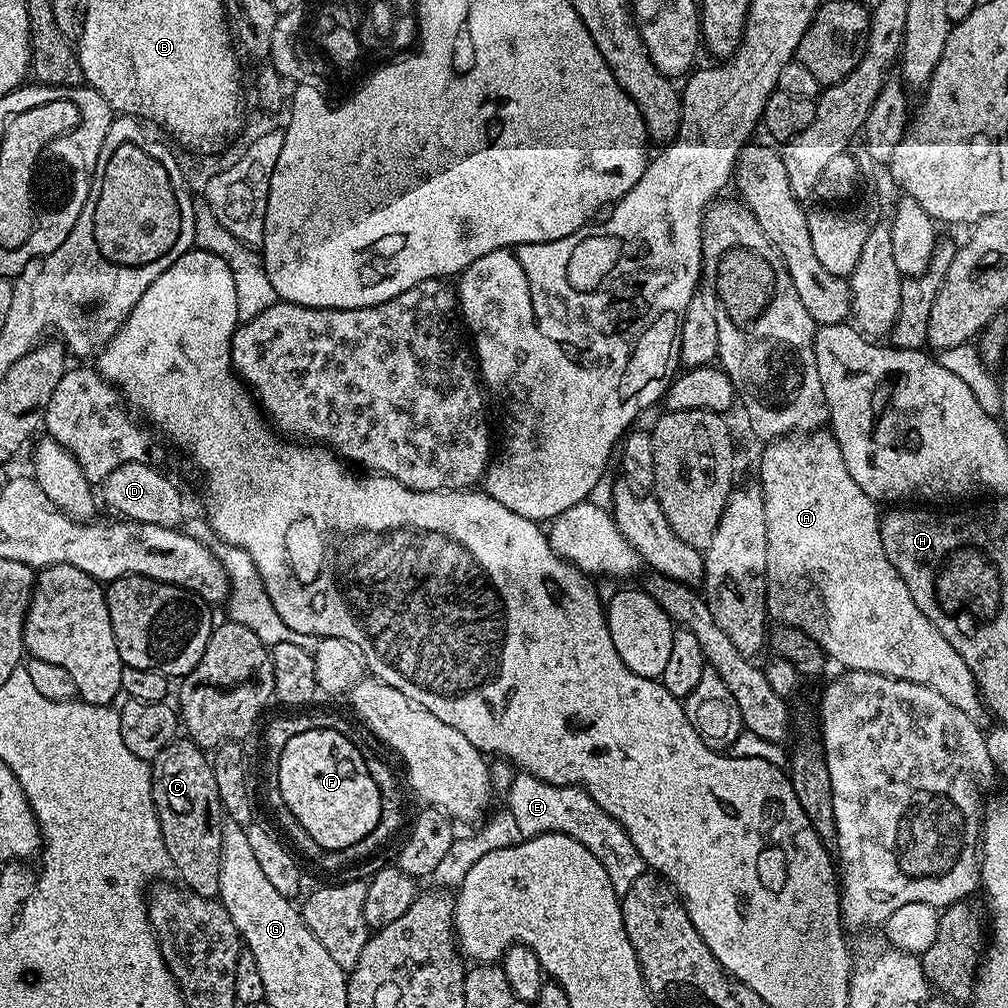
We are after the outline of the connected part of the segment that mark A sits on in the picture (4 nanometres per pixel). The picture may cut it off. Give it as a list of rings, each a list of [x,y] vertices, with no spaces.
[[[816,430],[811,434],[789,434],[771,441],[765,448],[768,449],[760,456],[758,487],[761,494],[764,495],[764,509],[766,510],[766,576],[768,578],[769,617],[781,625],[797,628],[799,632],[810,634],[810,638],[814,638],[818,642],[818,646],[822,646],[825,655],[831,661],[833,659],[838,662],[839,667],[847,671],[882,673],[883,676],[892,676],[896,680],[909,680],[915,684],[921,684],[942,694],[942,698],[946,698],[946,702],[950,702],[950,706],[958,706],[958,710],[962,710],[962,714],[980,718],[980,715],[986,712],[986,708],[982,703],[980,689],[976,687],[974,674],[966,666],[960,652],[954,650],[950,646],[950,642],[946,642],[946,638],[942,638],[940,631],[926,618],[926,614],[922,614],[922,610],[918,610],[918,606],[914,606],[914,598],[910,598],[910,590],[906,590],[902,578],[894,570],[894,566],[882,546],[880,516],[878,511],[876,512],[877,501],[868,497],[862,487],[858,486],[854,478],[850,476],[846,462],[843,461],[842,450],[839,449],[839,444],[832,432]]]

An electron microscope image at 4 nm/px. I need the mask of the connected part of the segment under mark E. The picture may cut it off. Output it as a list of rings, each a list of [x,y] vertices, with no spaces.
[[[521,771],[514,776],[506,797],[506,810],[514,814],[524,838],[557,832],[582,842],[582,846],[586,846],[586,850],[590,850],[590,854],[602,862],[602,870],[606,870],[606,878],[610,878],[610,886],[614,886],[617,896],[624,896],[632,883],[645,872],[642,854],[634,842],[630,842],[624,827],[610,818],[610,814],[606,814],[606,810],[602,810],[602,806],[598,806],[598,802],[594,802],[594,798],[590,798],[590,794],[583,788],[571,784],[551,784]]]

